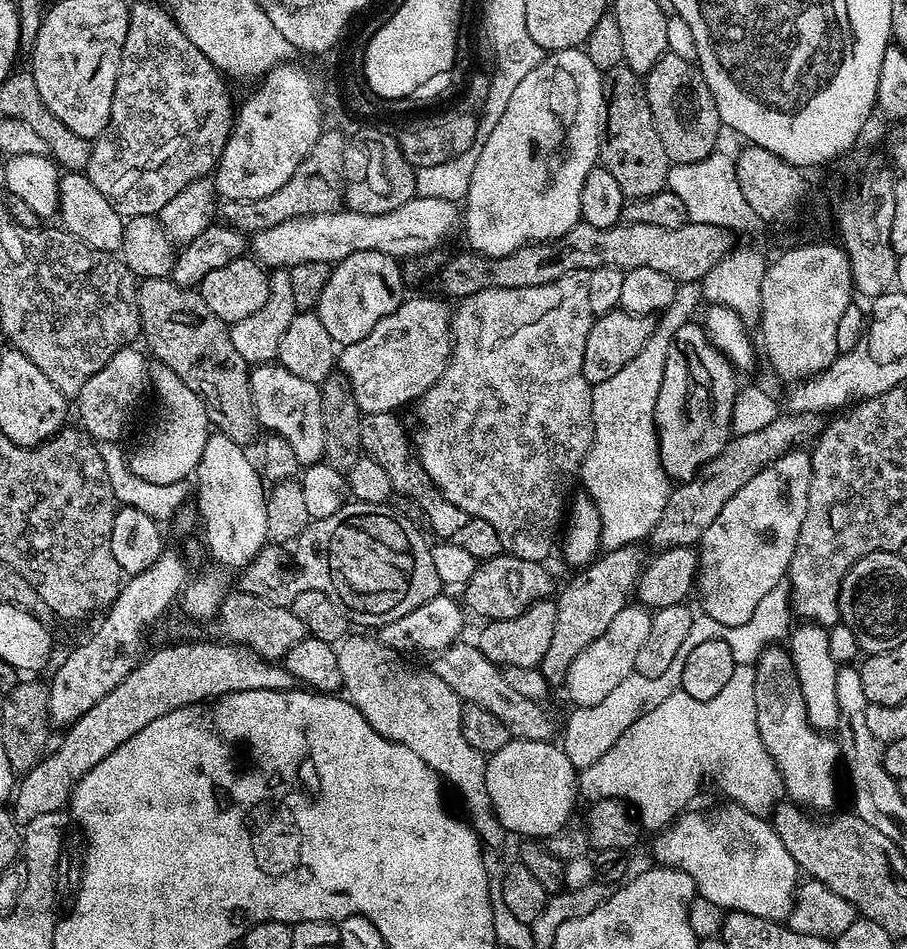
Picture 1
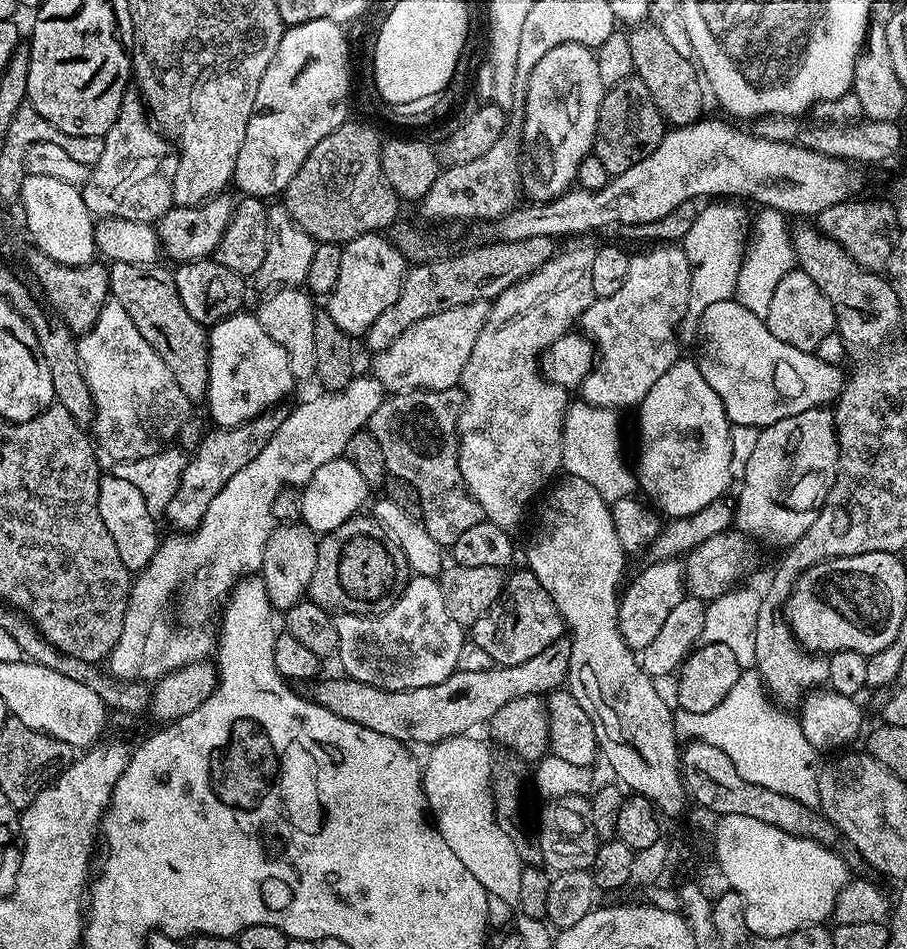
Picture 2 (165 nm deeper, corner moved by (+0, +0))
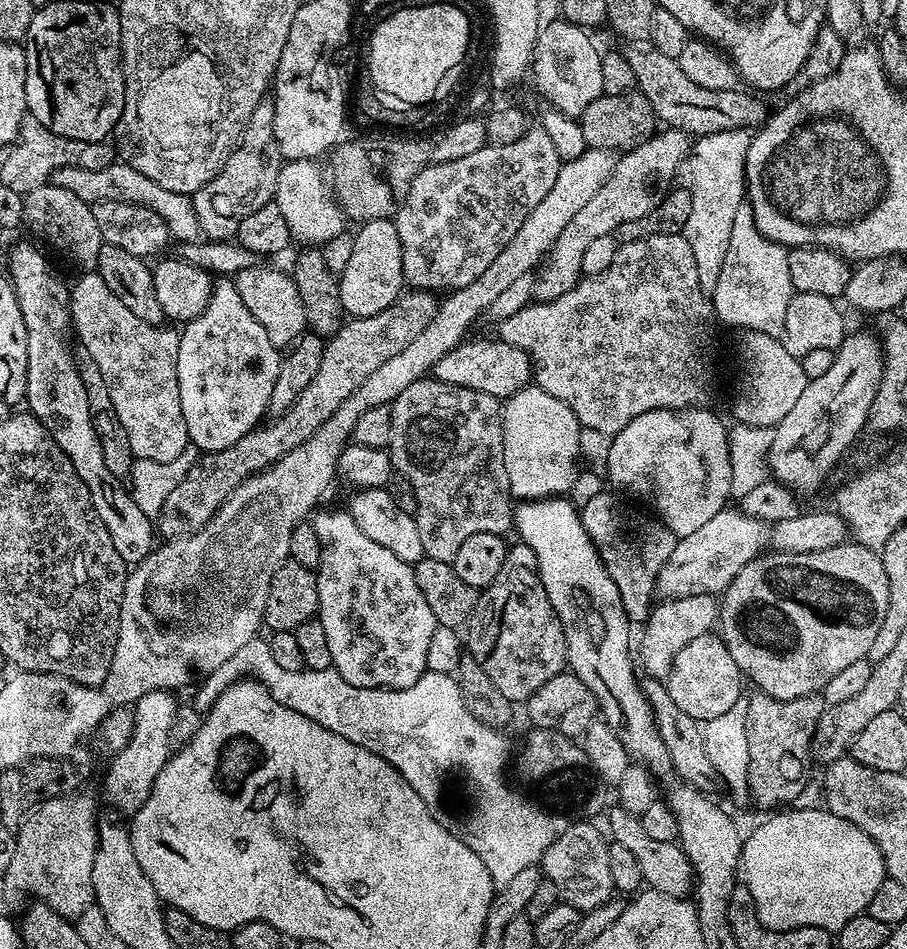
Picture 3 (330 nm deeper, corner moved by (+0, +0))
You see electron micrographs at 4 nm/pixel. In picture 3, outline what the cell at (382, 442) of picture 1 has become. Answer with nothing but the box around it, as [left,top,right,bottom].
[390,378,514,564]

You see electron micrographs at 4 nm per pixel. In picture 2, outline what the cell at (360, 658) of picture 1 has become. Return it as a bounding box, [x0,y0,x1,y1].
[421,736,526,907]

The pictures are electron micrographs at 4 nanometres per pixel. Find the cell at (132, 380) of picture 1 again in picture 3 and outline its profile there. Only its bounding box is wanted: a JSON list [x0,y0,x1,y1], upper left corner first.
[70,270,190,462]

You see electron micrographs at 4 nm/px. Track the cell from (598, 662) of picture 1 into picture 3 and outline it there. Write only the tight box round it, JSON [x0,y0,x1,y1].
[657,510,770,600]

